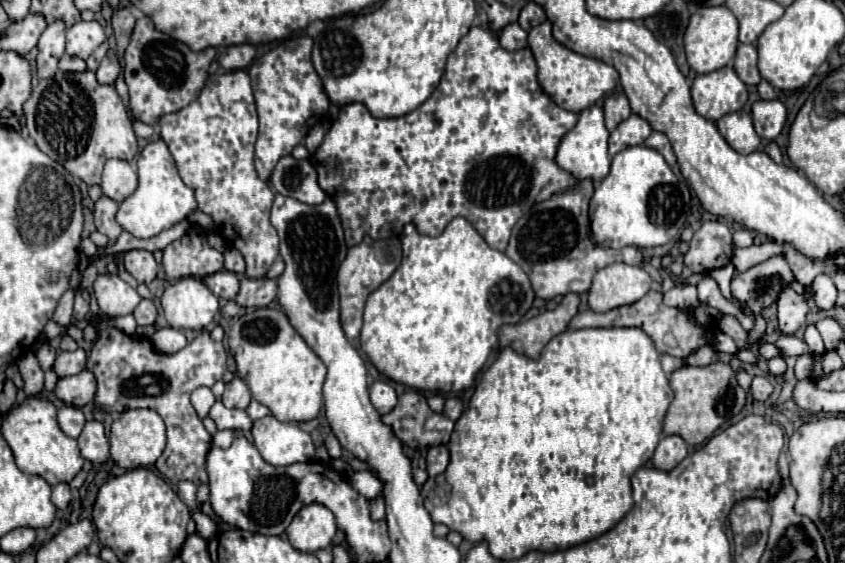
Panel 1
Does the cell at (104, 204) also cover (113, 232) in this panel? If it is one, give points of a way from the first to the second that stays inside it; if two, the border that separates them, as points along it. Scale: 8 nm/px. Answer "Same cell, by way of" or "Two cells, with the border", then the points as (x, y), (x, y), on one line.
Same cell, by way of (106, 216)

